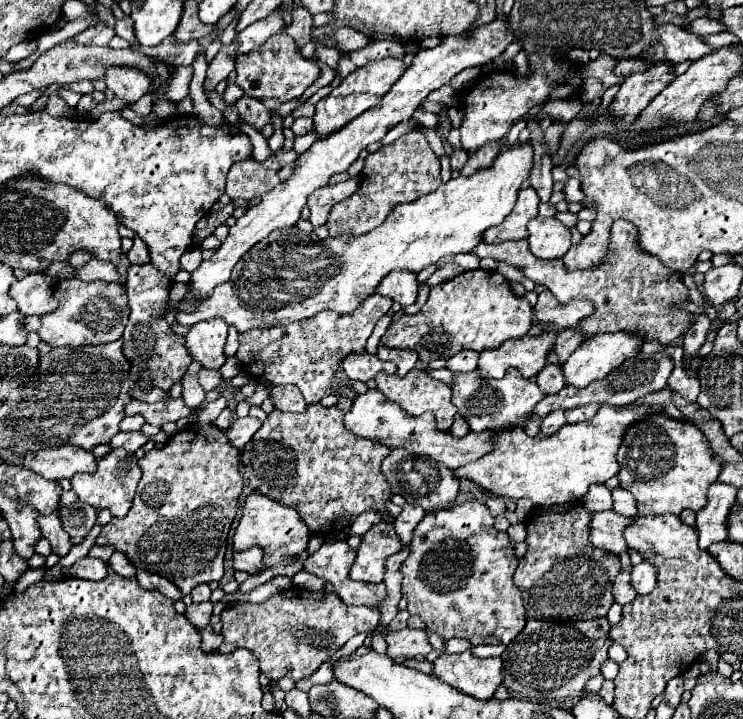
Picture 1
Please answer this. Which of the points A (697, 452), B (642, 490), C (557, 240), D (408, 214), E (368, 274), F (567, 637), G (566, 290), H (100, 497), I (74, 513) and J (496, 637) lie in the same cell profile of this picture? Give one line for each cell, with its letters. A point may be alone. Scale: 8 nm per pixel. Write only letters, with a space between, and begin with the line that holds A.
A B
C
D E
F
G
H
I
J

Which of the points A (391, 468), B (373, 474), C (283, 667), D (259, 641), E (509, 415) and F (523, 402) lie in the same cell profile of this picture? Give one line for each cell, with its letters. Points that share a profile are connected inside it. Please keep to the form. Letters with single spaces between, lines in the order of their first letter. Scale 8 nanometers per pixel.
A
B
C D
E F

